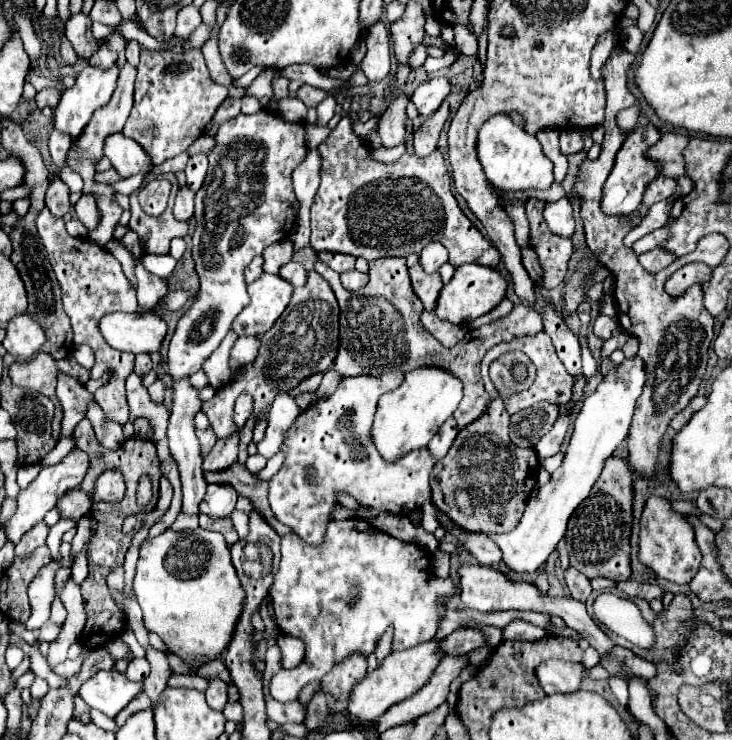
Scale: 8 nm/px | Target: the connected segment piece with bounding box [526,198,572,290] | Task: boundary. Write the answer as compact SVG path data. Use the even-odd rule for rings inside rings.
M528 198L526 214L530 220L530 248L534 248L544 268L544 288L552 290L564 282L568 260L572 256L572 242L570 238L562 238L550 232L542 218L544 206L546 200Z

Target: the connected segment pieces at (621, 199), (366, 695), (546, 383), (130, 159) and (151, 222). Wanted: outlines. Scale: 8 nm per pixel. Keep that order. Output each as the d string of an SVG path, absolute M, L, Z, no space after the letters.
M640 126L634 132L630 132L622 144L622 148L616 154L614 160L614 168L608 176L608 180L604 182L604 194L602 194L602 202L600 208L604 214L608 216L616 216L616 214L632 214L634 210L638 210L640 202L642 202L642 192L646 190L648 180L654 180L658 176L658 166L654 164L654 160L646 160L644 150L650 148L652 144L656 144L660 140L660 132L654 126Z
M430 640L424 644L418 644L410 650L402 652L390 652L372 672L368 672L360 682L354 684L350 698L348 698L348 714L356 722L372 722L376 720L382 712L386 712L390 706L394 706L400 700L410 698L426 680L430 678L430 672L438 666L440 656L438 656L438 642Z
M540 332L538 336L526 336L524 340L512 340L512 342L506 342L502 346L508 346L506 350L530 350L530 360L536 366L536 380L534 380L534 384L528 390L522 390L522 392L516 392L516 394L510 394L508 398L504 398L508 414L516 414L516 412L531 408L534 404L543 400L558 407L564 406L570 400L574 378L566 372L564 364L556 356L554 344L552 344L552 340L550 340L550 336L546 332Z
M122 132L110 134L104 142L104 156L112 162L122 178L130 178L138 172L148 172L152 168L150 156L142 152L140 144L132 138L122 136Z
M172 172L166 174L166 180L172 184L172 188L168 207L160 216L148 216L142 210L137 192L132 193L129 199L128 196L118 192L114 194L114 200L119 206L124 209L130 208L131 219L128 225L133 231L137 232L140 240L142 240L142 246L144 246L146 254L168 254L170 252L170 240L174 236L184 238L188 234L188 222L178 222L172 216L172 208L176 192L178 192L178 180Z

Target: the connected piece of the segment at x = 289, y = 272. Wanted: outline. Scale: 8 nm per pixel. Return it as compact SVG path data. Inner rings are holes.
M288 262L280 268L280 278L284 278L286 282L290 282L292 286L302 286L306 282L306 268L298 262Z

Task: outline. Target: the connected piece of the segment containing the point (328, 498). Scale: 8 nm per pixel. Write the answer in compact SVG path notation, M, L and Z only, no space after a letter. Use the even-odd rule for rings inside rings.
M386 372L382 376L356 376L356 378L342 378L336 392L328 398L322 398L302 410L294 424L288 428L284 442L280 450L286 454L286 460L278 474L274 474L268 480L268 502L274 512L274 516L288 528L292 528L294 534L298 534L306 544L320 546L324 542L326 526L332 520L332 508L338 504L338 492L350 494L360 504L376 510L376 512L390 512L398 516L406 516L412 510L418 510L426 500L430 500L430 472L434 468L434 462L430 460L428 448L422 448L418 452L410 452L410 456L398 460L398 464L386 464L382 456L378 456L378 450L374 444L370 444L370 424L374 420L376 402L384 392L390 392L398 388L404 380L402 372ZM308 468L314 468L314 474L308 476Z

